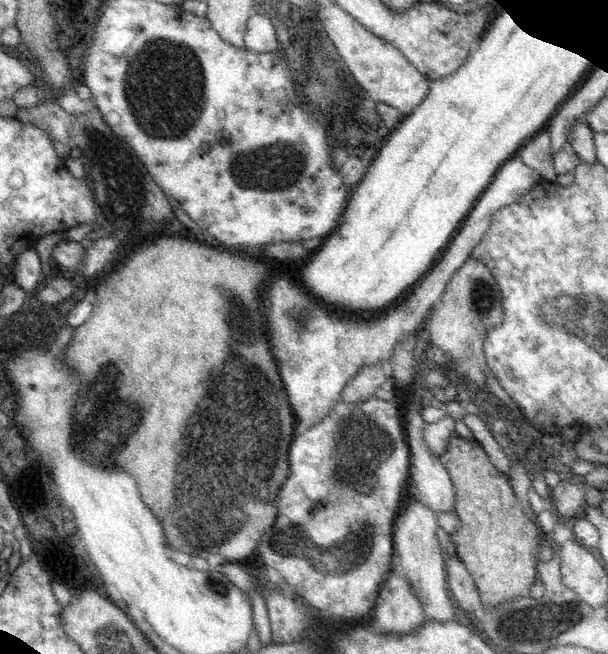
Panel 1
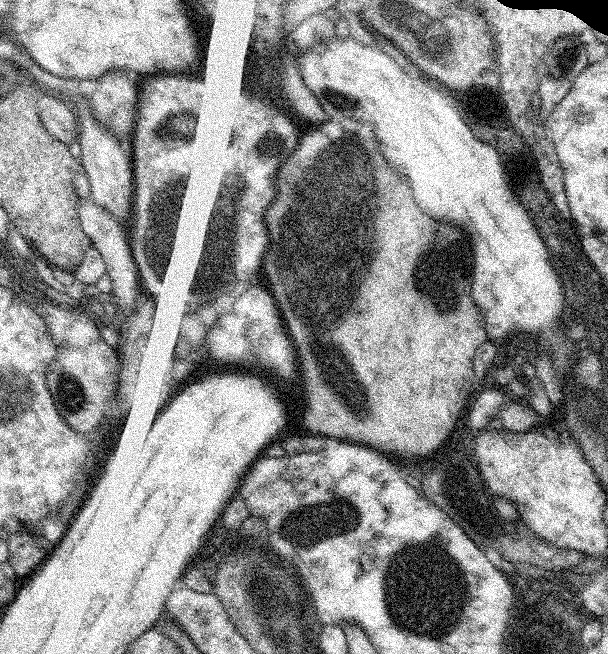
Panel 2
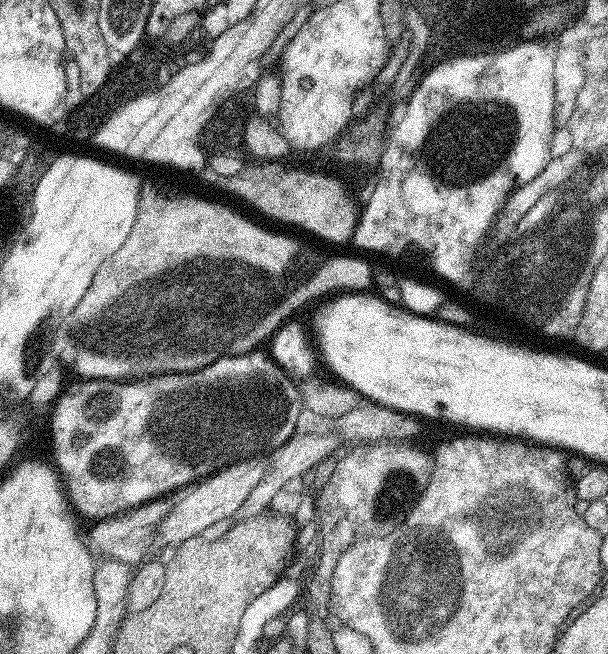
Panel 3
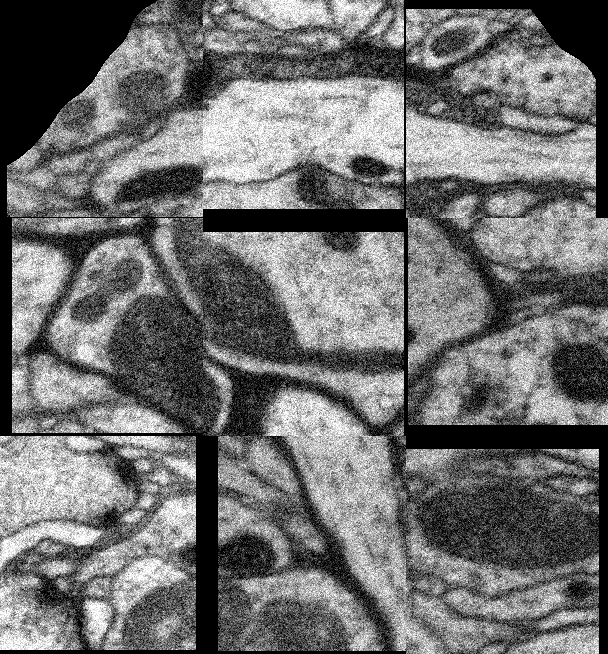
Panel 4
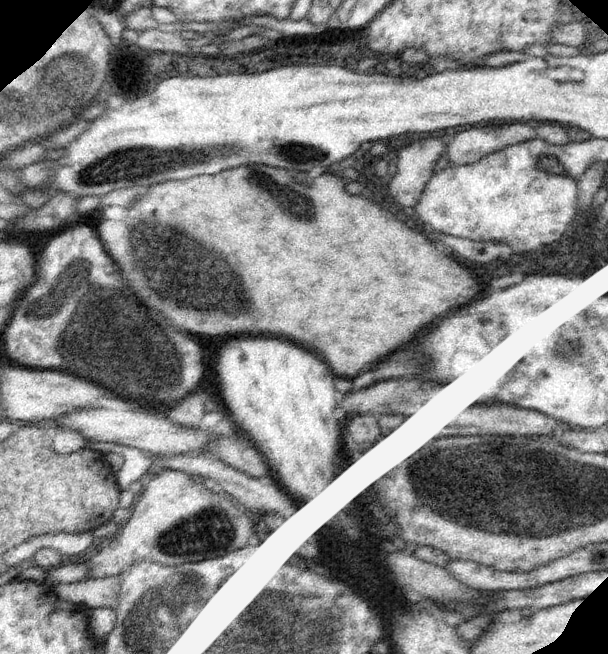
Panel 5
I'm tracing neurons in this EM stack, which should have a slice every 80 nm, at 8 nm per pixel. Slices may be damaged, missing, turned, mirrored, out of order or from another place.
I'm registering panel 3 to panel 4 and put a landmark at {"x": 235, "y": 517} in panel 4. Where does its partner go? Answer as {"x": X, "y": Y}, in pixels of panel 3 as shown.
{"x": 354, "y": 472}

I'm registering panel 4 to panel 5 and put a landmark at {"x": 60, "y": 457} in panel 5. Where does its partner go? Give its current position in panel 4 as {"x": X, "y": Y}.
{"x": 81, "y": 455}

